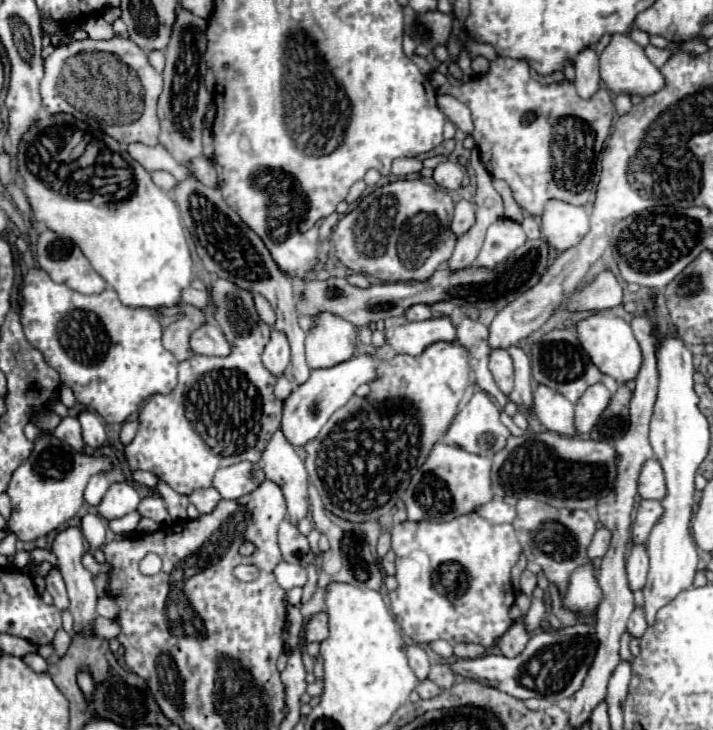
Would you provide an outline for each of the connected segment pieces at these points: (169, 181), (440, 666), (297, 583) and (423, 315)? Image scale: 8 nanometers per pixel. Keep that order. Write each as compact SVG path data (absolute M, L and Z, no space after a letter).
M153 173L153 181L161 187L161 189L165 189L165 191L169 191L169 189L173 189L175 185L177 185L177 181L169 175L169 173Z
M437 661L437 663L433 663L433 665L431 665L429 679L431 679L433 683L437 683L441 689L449 689L449 687L455 683L457 675L453 673L451 665L447 665L445 661Z
M285 561L275 567L275 577L283 589L305 587L305 583L307 583L307 571L301 565L291 565Z
M411 305L407 311L405 311L405 317L409 319L409 321L423 321L423 319L427 319L427 317L431 317L433 313L431 313L431 309L427 307L427 305Z

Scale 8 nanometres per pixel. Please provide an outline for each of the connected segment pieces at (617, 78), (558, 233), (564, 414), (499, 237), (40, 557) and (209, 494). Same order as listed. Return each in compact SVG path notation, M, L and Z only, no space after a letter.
M613 35L605 51L601 53L599 63L601 63L601 79L613 93L649 97L665 87L665 75L659 71L659 67L655 67L649 61L645 49L639 43L635 43L629 35Z
M549 201L543 211L541 231L551 247L555 247L557 251L567 251L567 249L579 245L579 241L589 233L589 211L585 207L567 205L565 201Z
M537 385L533 391L535 397L535 417L553 433L559 435L575 435L575 425L573 425L573 403L567 401L559 391L547 387L547 385Z
M499 219L489 227L489 231L485 235L485 243L481 247L481 253L473 261L473 267L475 269L479 269L479 267L495 269L525 241L527 241L525 231L517 221Z
M33 549L33 551L31 551L31 555L33 555L33 559L35 559L35 565L37 565L37 563L41 563L41 561L49 561L55 569L59 567L59 565L57 565L57 557L55 557L53 553L45 551L45 549Z
M209 487L209 489L197 489L195 493L189 495L189 501L199 509L199 513L205 515L205 513L211 513L217 507L217 503L221 501L221 495L213 487Z

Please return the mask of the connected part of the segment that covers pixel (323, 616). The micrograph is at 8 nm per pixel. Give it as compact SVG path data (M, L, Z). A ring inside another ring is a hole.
M317 613L311 617L311 625L307 625L307 643L311 641L323 641L329 635L329 623L327 613Z

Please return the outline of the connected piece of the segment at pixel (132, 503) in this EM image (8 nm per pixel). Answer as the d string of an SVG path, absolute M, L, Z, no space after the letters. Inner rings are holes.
M113 483L97 509L105 521L113 521L137 511L139 501L139 493L129 483Z

